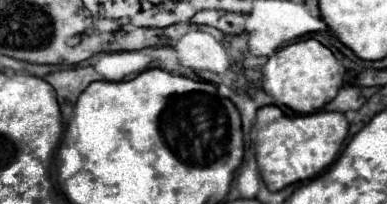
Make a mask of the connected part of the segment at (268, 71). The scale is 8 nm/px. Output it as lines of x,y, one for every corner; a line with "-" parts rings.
315,39
297,41
275,51
263,65
263,91
275,99
277,105
285,105
297,113
315,113
335,99
339,87
344,84
344,66
335,55

